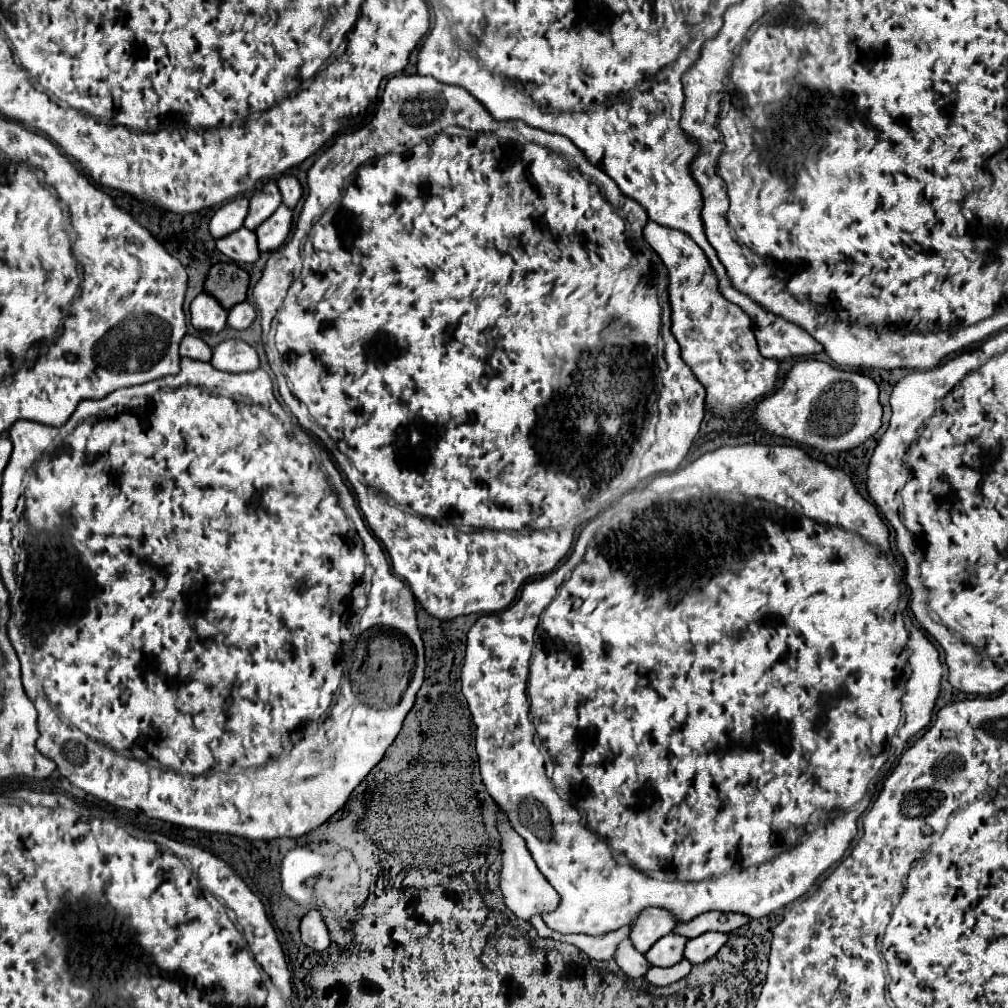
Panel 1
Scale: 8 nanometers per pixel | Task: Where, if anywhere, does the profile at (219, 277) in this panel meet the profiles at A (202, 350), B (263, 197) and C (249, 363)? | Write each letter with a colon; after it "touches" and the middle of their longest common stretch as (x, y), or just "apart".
A: apart
B: apart
C: apart

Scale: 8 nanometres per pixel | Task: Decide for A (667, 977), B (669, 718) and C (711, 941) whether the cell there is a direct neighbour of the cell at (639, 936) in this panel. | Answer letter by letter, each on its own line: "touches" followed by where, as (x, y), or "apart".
A: apart
B: touches (655, 907)
C: apart

